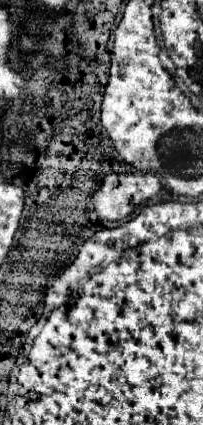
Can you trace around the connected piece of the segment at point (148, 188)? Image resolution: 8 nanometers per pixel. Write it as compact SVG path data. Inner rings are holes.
M153 172L107 174L93 194L93 212L99 220L125 220L137 206L159 192L159 178Z

